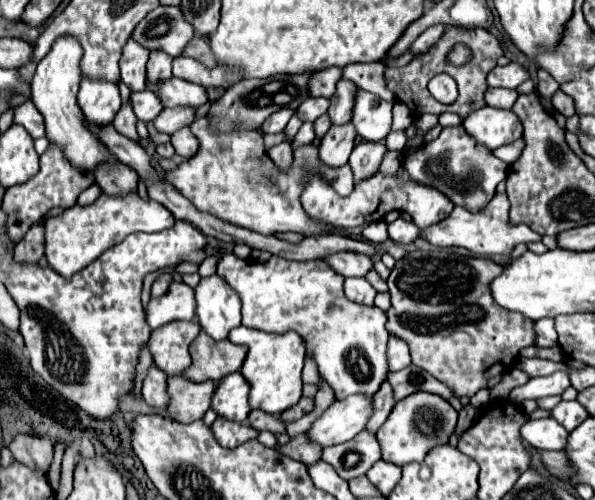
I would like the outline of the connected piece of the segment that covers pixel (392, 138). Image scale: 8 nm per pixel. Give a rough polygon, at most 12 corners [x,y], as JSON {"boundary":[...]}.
{"boundary":[[405,130],[391,131],[385,138],[388,150],[402,151]]}

